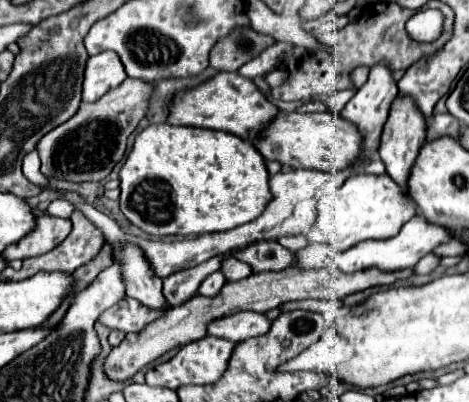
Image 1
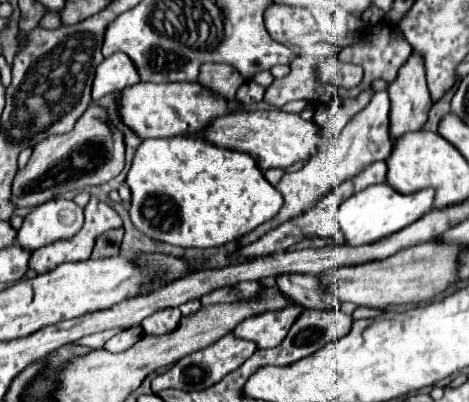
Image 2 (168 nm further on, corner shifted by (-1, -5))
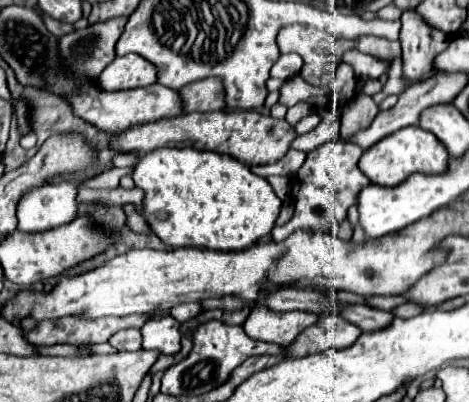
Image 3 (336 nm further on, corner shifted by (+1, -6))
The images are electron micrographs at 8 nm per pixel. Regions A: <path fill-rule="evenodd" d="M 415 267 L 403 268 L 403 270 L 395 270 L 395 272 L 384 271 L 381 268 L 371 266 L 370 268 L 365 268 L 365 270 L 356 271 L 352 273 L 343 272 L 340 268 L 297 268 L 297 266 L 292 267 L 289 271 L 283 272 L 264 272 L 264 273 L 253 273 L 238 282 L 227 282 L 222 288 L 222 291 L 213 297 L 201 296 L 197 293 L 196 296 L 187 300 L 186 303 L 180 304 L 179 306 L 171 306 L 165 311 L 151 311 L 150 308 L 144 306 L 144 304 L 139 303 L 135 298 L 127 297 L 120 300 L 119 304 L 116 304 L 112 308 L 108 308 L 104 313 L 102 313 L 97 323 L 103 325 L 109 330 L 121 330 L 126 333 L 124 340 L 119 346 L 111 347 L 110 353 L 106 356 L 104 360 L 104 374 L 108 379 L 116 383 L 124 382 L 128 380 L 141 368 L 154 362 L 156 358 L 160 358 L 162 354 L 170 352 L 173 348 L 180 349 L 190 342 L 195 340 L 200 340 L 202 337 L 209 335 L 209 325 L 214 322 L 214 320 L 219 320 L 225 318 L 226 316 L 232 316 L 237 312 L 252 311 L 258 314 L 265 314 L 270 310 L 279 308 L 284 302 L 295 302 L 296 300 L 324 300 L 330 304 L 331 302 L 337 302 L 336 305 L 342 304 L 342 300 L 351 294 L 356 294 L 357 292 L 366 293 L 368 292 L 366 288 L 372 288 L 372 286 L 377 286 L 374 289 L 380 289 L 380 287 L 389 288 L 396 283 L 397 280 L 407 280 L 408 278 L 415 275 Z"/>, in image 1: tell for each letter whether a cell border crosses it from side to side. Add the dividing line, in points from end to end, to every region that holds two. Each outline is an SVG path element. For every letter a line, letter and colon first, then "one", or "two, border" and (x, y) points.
A: two, border (164, 313), (150, 321), (140, 331), (126, 333)

